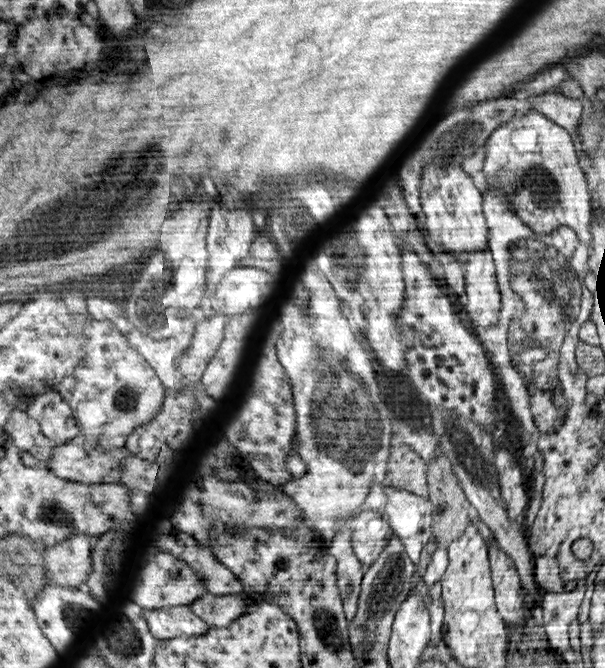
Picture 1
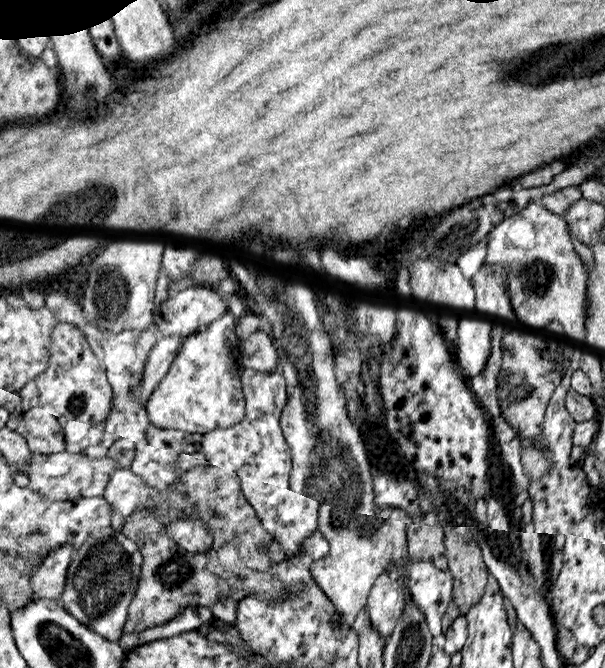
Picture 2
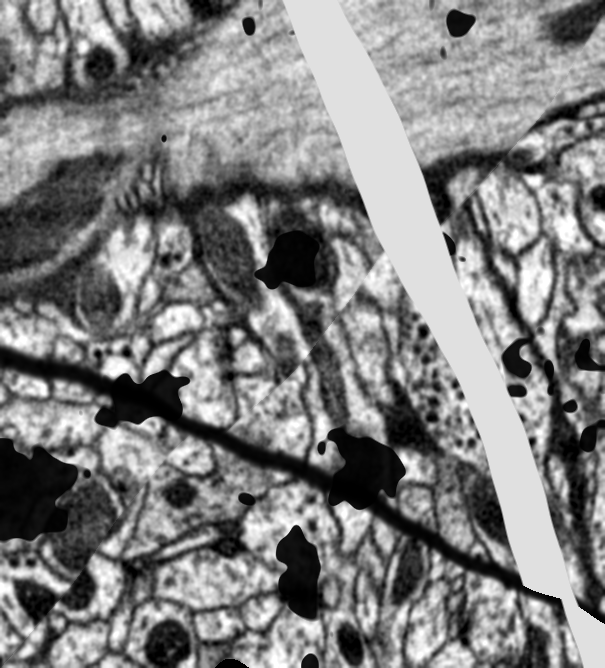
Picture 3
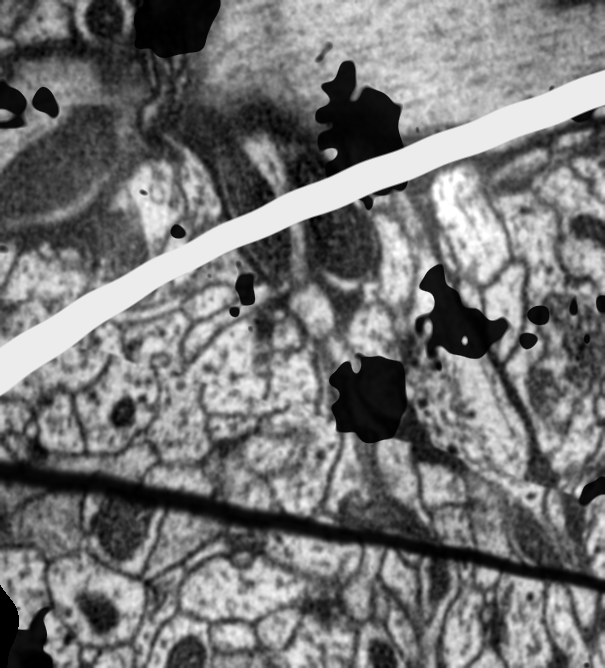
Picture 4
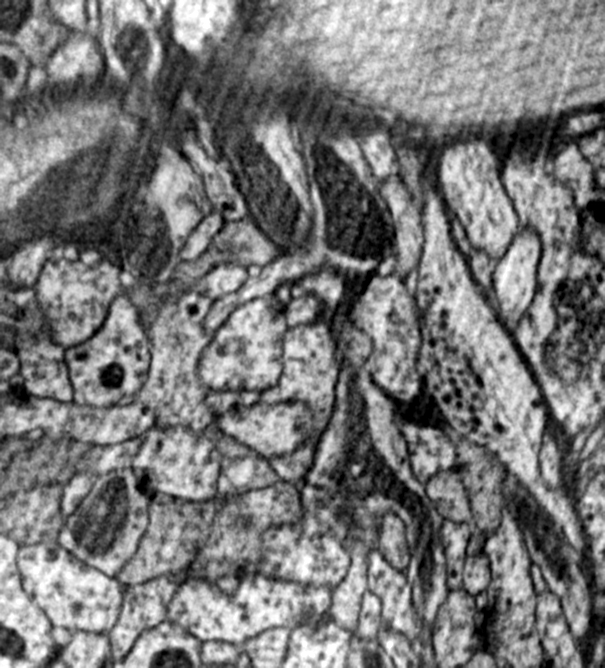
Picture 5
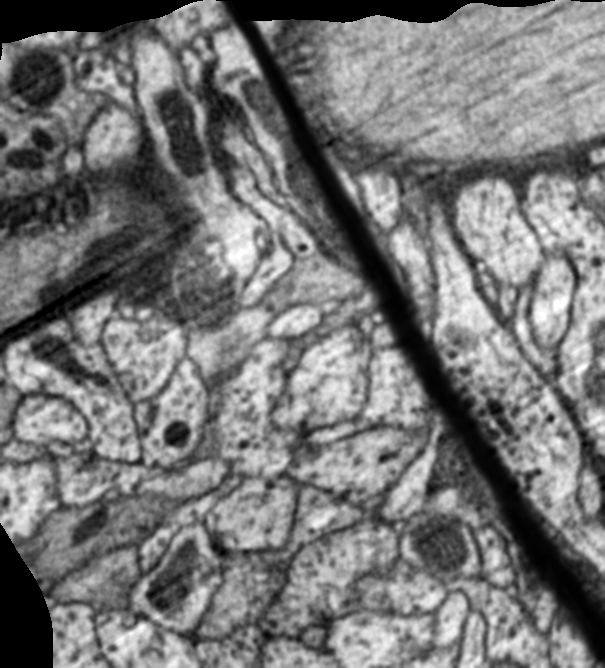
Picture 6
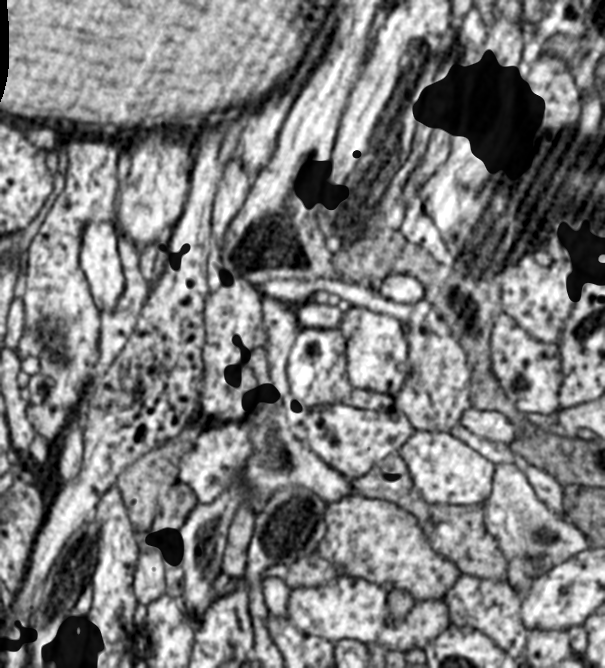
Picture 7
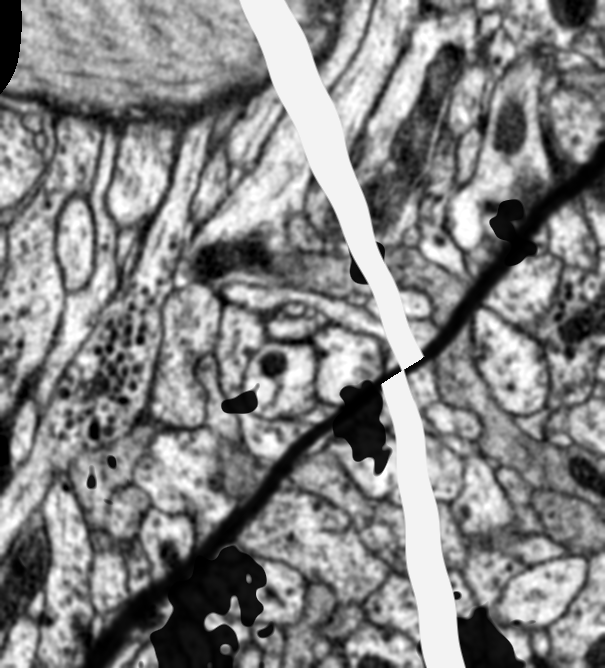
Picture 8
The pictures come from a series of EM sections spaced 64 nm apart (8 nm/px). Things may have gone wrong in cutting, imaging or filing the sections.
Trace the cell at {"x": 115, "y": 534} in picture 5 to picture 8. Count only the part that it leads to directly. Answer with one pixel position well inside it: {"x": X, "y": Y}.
{"x": 482, "y": 510}

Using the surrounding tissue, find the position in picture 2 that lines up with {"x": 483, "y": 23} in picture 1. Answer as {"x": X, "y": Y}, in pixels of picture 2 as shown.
{"x": 420, "y": 72}

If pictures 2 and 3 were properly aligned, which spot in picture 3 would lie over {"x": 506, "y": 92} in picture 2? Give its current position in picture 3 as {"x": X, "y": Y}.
{"x": 537, "y": 51}

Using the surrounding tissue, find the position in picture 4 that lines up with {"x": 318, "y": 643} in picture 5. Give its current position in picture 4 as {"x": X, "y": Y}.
{"x": 334, "y": 631}

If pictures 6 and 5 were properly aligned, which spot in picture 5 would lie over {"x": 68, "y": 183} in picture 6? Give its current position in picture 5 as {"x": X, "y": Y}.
{"x": 33, "y": 113}

